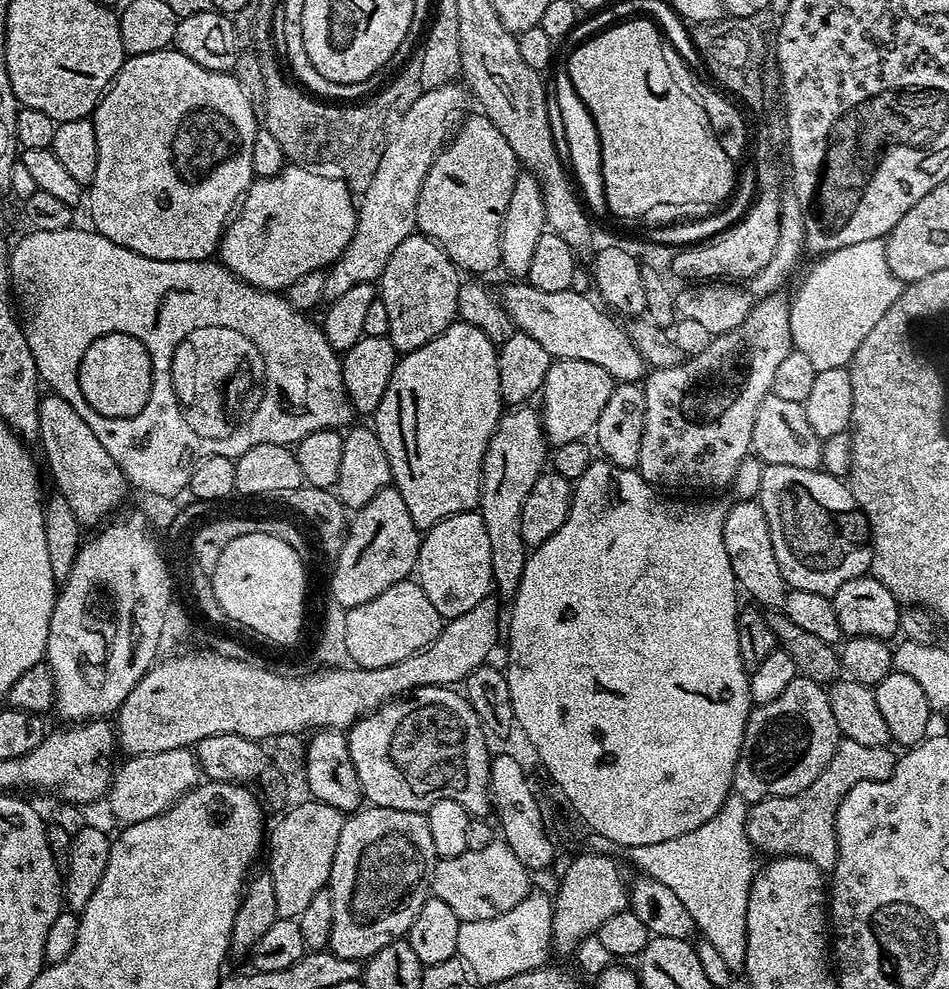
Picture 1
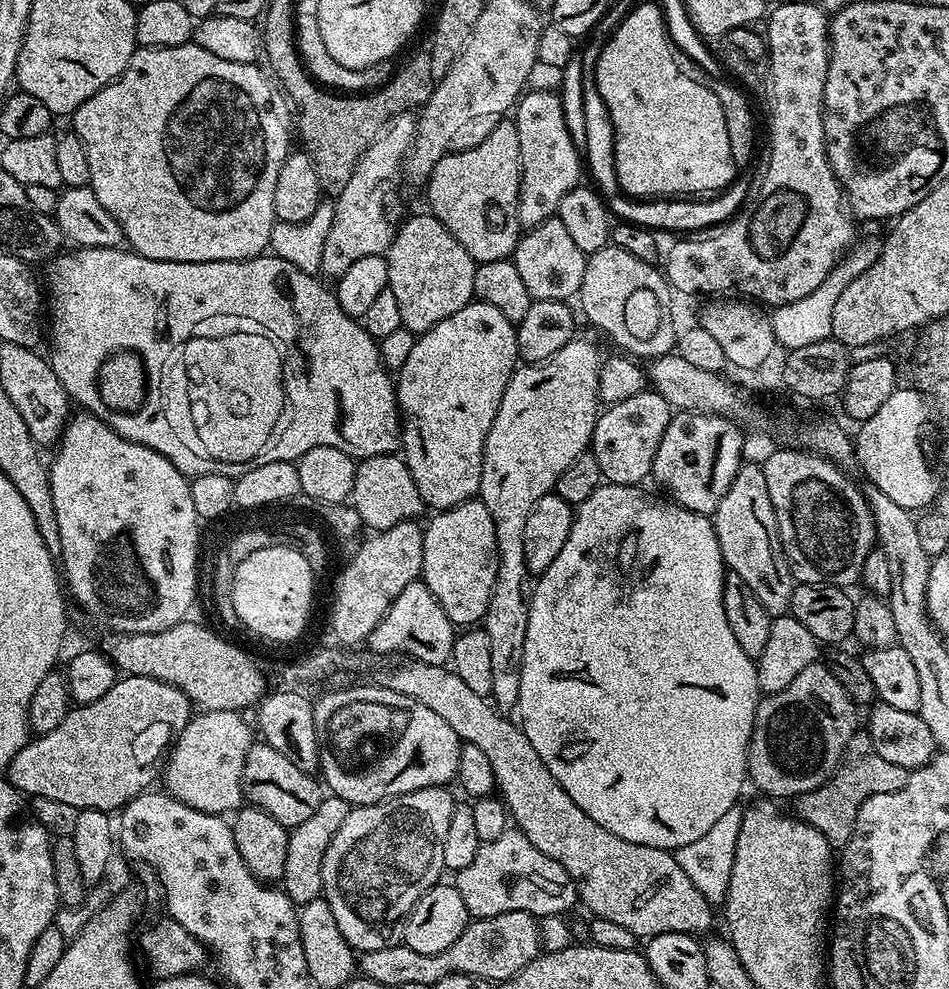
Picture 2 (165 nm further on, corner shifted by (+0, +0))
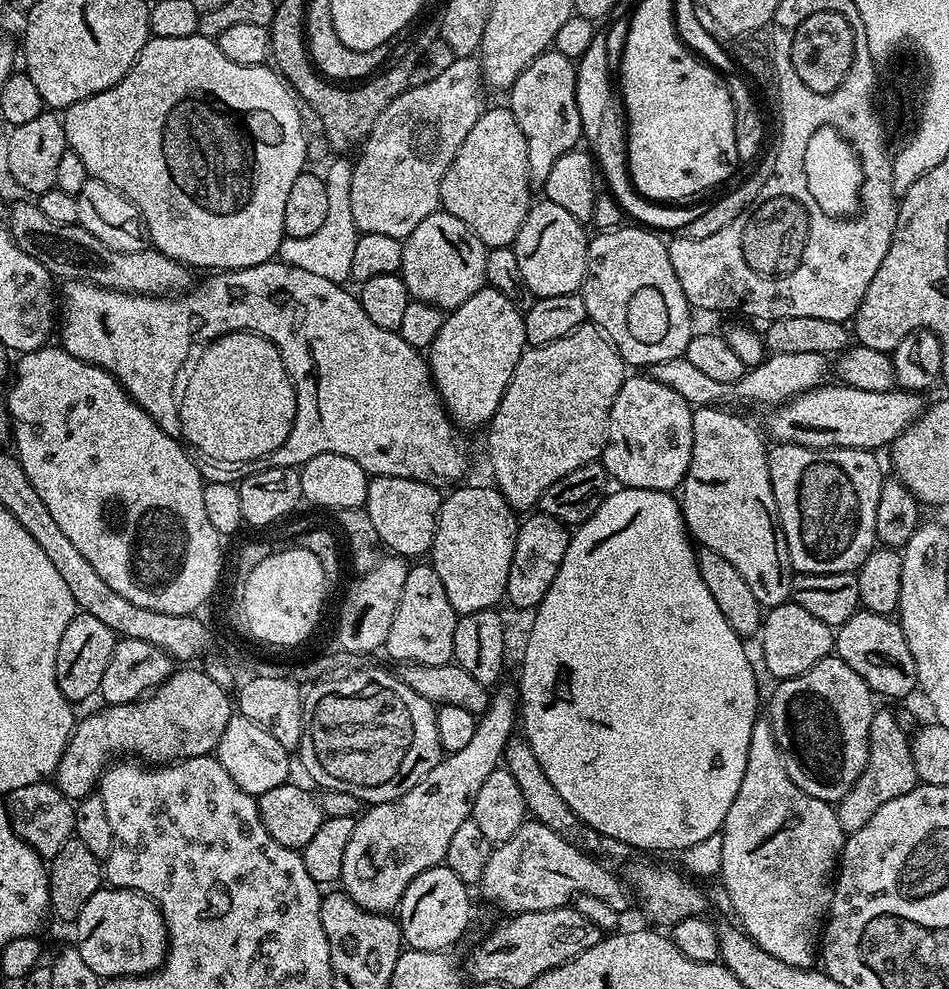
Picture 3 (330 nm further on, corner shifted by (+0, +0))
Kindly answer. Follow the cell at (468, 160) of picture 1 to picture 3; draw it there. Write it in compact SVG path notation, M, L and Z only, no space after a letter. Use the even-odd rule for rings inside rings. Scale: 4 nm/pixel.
M489 107L474 122L474 130L466 134L462 150L446 170L440 183L443 211L454 214L489 248L515 245L518 230L526 222L526 214L534 203L533 185L528 178L526 138L514 118L512 109Z

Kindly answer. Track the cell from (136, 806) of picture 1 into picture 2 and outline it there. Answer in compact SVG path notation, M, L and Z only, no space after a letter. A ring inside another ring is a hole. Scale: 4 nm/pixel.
M226 710L193 715L176 737L162 772L162 784L164 780L169 796L194 810L217 814L235 813L245 803L242 770L254 737L242 717L240 712Z

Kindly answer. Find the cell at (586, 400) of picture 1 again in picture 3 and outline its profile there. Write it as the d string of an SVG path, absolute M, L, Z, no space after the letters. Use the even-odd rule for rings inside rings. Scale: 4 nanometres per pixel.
M778 353L769 355L761 364L753 364L745 371L738 382L727 384L726 382L714 382L707 374L699 372L688 359L675 356L666 362L658 362L651 365L650 375L658 382L670 386L688 404L693 406L720 406L723 400L737 400L740 404L768 404L767 406L779 406L788 400L793 400L798 394L808 392L812 388L818 388L825 383L824 375L828 372L828 360L822 353L790 354Z

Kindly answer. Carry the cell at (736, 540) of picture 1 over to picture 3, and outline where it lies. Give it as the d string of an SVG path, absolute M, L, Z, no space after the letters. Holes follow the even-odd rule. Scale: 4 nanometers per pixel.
M700 406L692 413L692 457L682 485L684 496L679 497L680 510L684 513L684 524L693 541L714 550L714 554L722 554L722 558L726 558L726 562L746 578L754 598L769 609L789 603L794 569L774 502L768 448L763 438L742 417L724 410L720 406Z

